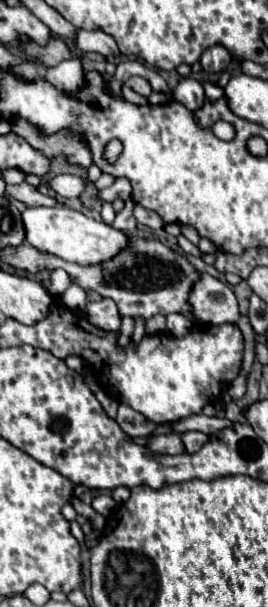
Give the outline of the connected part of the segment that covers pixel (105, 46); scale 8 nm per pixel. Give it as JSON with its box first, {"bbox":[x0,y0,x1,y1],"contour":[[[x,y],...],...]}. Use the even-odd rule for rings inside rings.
{"bbox":[77,30,119,56],"contour":[[[79,30],[79,36],[77,36],[77,48],[81,52],[97,52],[101,56],[117,56],[119,54],[119,48],[115,44],[115,40],[111,36],[107,36],[105,32],[101,30]]]}

